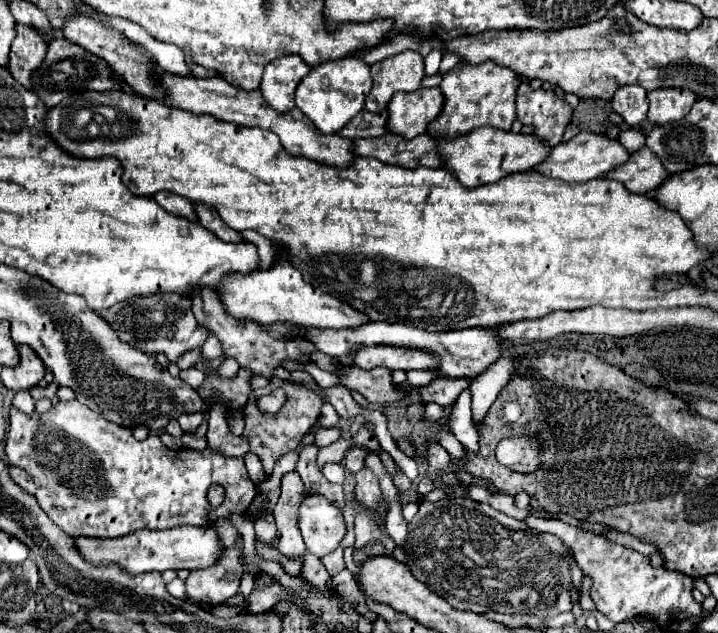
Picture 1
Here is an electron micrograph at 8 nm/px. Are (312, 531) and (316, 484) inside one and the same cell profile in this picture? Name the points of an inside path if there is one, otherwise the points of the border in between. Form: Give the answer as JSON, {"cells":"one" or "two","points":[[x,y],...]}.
{"cells":"two","points":[[306,494],[326,496],[327,500],[335,504],[343,513]]}

